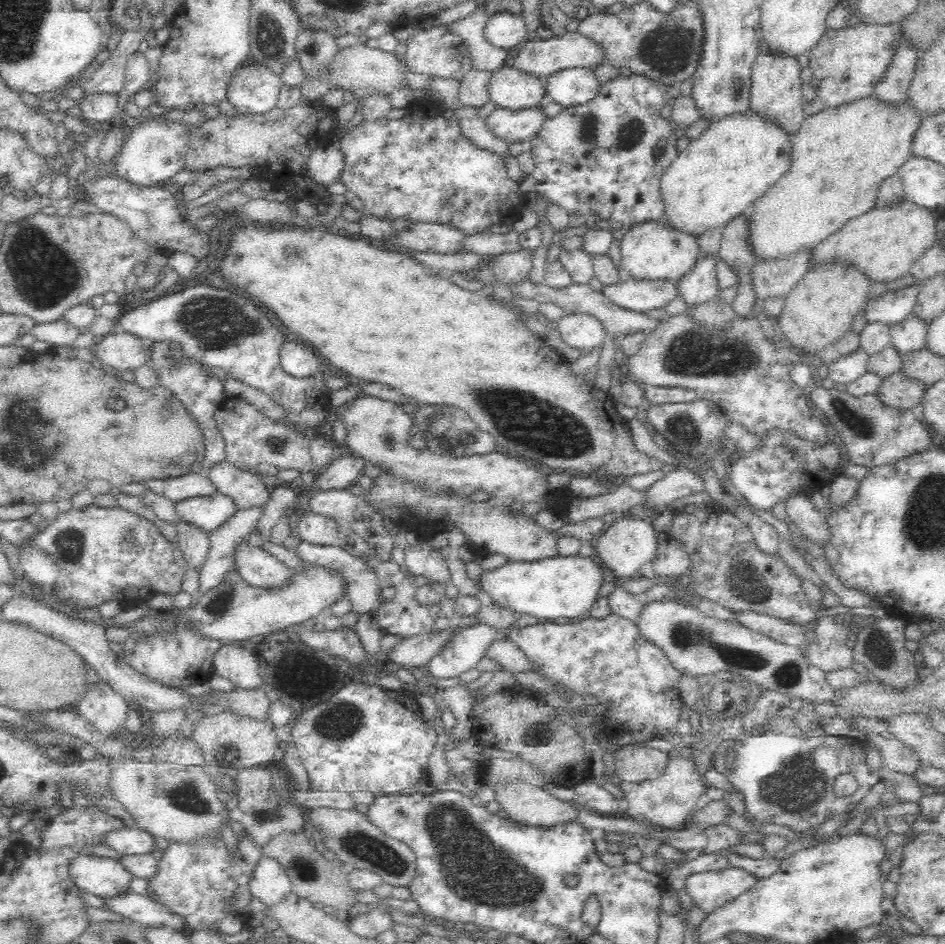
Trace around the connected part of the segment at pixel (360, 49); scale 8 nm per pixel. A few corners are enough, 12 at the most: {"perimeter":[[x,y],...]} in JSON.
{"perimeter":[[356,40],[299,86],[308,101],[334,88],[368,98],[406,85],[403,60]]}

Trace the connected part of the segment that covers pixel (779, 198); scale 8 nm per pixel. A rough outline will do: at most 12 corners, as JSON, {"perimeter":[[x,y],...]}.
{"perimeter":[[872,92],[805,115],[748,212],[757,257],[876,204],[923,112]]}

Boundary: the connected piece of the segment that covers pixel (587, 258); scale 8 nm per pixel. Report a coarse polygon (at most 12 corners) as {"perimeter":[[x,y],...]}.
{"perimeter":[[557,232],[559,262],[576,284],[594,276],[591,254],[584,248],[564,247],[565,234]]}

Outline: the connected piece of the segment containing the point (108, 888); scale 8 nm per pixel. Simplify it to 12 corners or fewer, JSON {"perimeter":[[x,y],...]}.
{"perimeter":[[84,854],[71,867],[83,892],[106,900],[133,892],[120,859]]}

